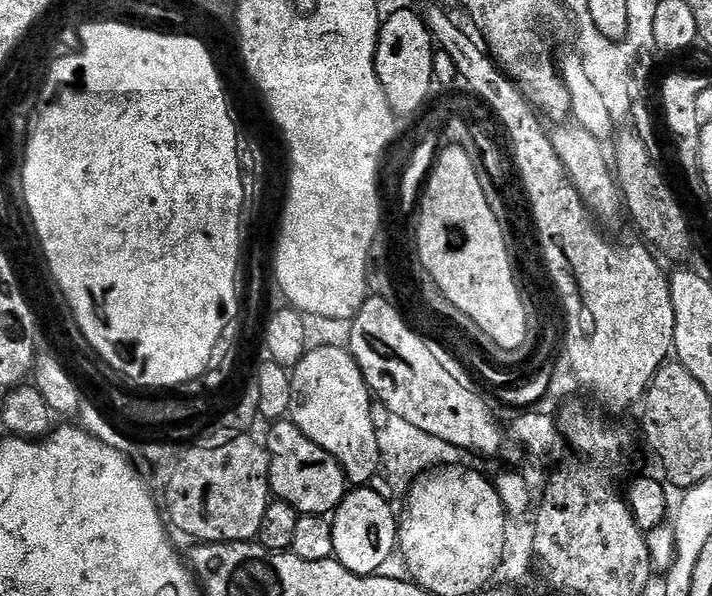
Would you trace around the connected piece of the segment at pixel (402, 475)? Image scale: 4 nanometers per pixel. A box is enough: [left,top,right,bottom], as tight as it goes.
[371,401,466,485]

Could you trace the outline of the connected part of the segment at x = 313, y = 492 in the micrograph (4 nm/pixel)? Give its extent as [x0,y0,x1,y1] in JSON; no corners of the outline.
[266,419,350,517]

